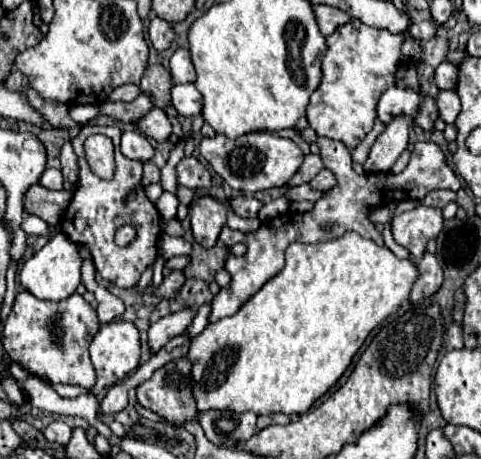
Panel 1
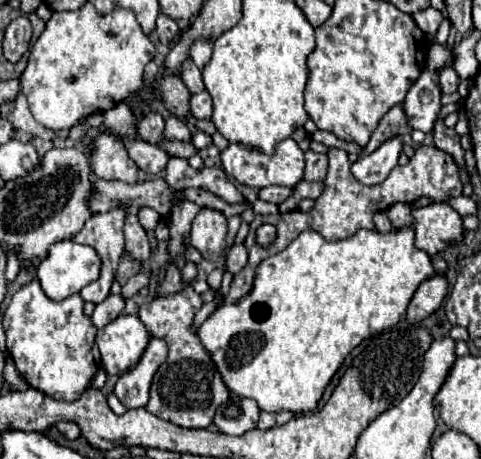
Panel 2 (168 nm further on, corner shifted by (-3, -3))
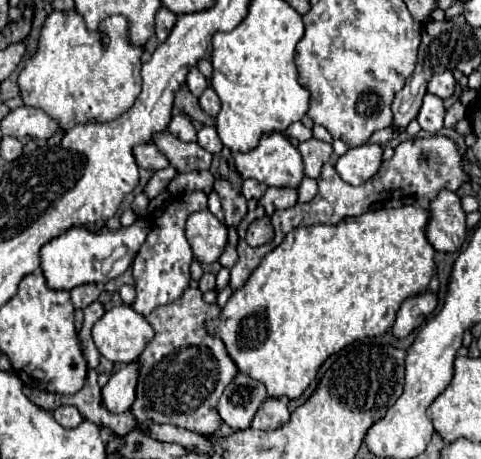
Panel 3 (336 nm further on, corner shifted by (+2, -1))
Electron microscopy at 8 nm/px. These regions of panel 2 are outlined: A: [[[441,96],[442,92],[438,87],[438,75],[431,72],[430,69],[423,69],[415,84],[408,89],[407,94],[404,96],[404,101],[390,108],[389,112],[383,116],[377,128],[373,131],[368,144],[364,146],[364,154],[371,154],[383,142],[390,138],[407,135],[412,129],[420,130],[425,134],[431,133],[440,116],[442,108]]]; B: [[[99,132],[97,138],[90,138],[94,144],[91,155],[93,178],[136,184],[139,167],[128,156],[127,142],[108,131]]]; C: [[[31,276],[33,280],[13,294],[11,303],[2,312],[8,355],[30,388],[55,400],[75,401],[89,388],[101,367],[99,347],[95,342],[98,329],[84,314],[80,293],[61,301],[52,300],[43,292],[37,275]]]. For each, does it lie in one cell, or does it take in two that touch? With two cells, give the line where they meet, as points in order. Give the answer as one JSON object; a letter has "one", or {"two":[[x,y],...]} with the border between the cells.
{"A":{"two":[[402,102],[407,124],[412,128]]},"B":"one","C":"one"}

